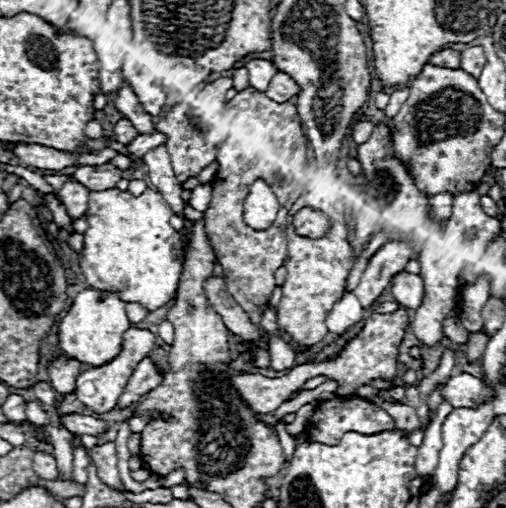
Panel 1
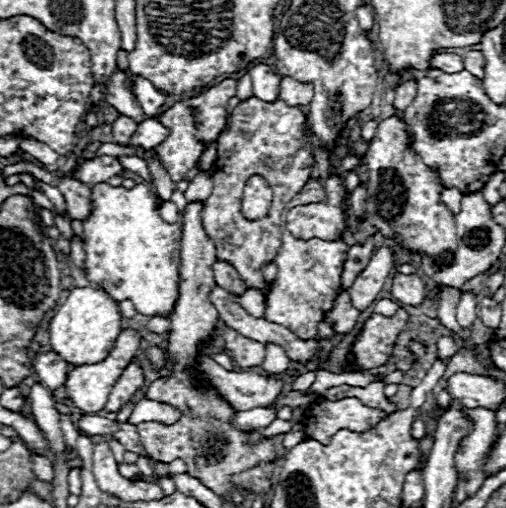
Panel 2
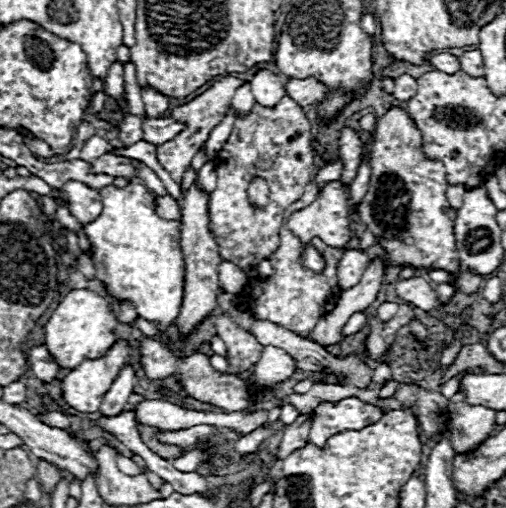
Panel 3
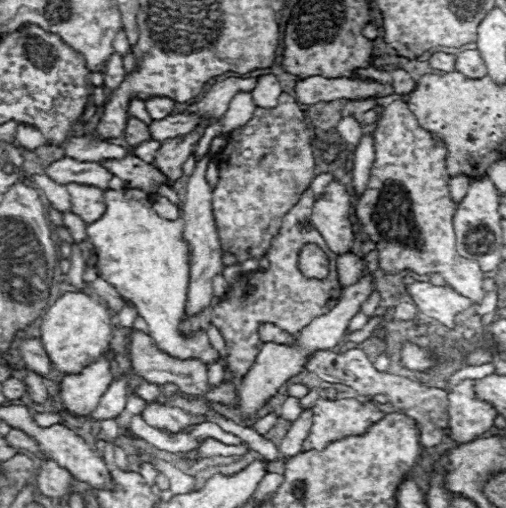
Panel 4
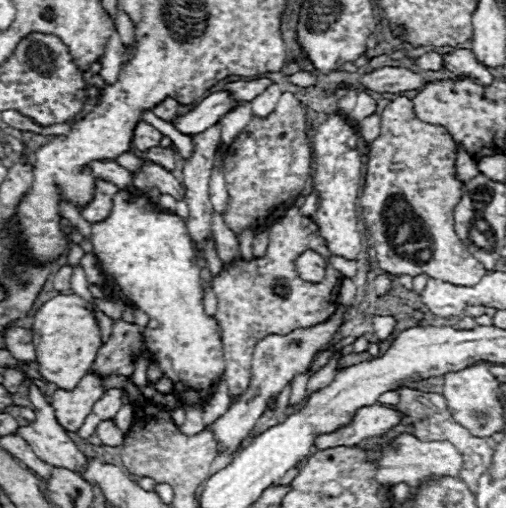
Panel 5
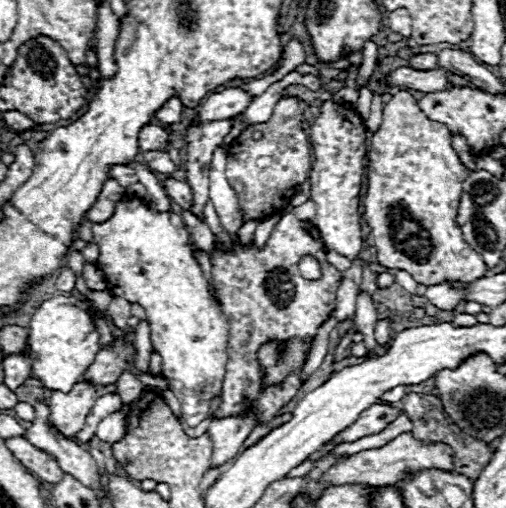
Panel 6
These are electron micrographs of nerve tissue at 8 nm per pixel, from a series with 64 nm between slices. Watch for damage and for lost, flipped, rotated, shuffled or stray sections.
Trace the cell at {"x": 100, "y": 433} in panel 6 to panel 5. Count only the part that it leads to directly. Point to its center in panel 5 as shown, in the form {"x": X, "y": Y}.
{"x": 110, "y": 435}

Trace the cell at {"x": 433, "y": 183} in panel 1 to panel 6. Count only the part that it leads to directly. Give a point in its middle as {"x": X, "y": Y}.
{"x": 481, "y": 117}

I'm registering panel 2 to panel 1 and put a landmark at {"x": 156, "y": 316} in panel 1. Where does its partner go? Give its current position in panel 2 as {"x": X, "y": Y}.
{"x": 151, "y": 313}

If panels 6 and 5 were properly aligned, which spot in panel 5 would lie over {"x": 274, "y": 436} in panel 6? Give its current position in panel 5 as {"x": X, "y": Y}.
{"x": 274, "y": 436}

